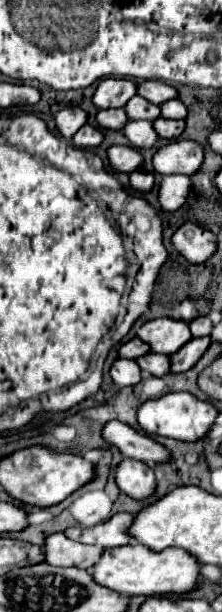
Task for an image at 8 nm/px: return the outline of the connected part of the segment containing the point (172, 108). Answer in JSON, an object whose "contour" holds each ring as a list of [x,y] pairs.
{"contour":[[[177,98],[163,102],[159,108],[161,108],[163,118],[185,118],[187,116],[187,108]]]}

